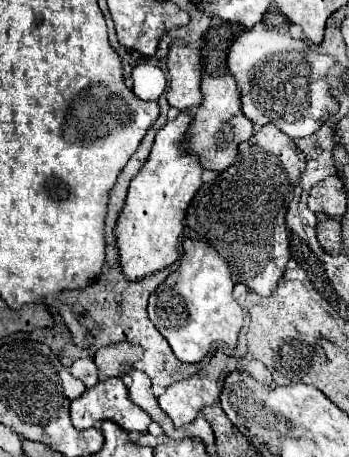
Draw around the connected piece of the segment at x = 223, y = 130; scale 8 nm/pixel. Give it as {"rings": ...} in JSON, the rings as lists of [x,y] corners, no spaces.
{"rings":[[[231,75],[203,77],[201,93],[203,93],[203,103],[191,121],[187,141],[181,145],[181,149],[193,153],[199,159],[201,167],[211,169],[211,171],[225,171],[229,165],[235,163],[237,145],[251,137],[253,123],[249,123],[245,115],[241,115],[239,91]]]}

